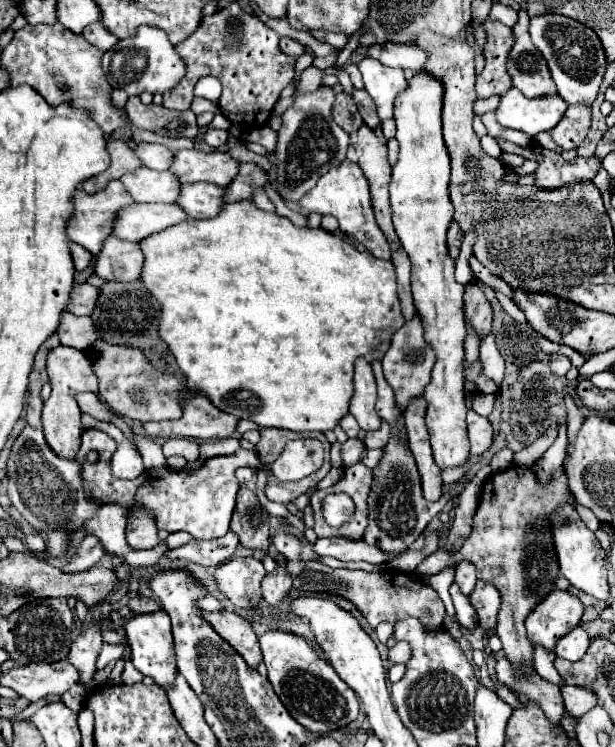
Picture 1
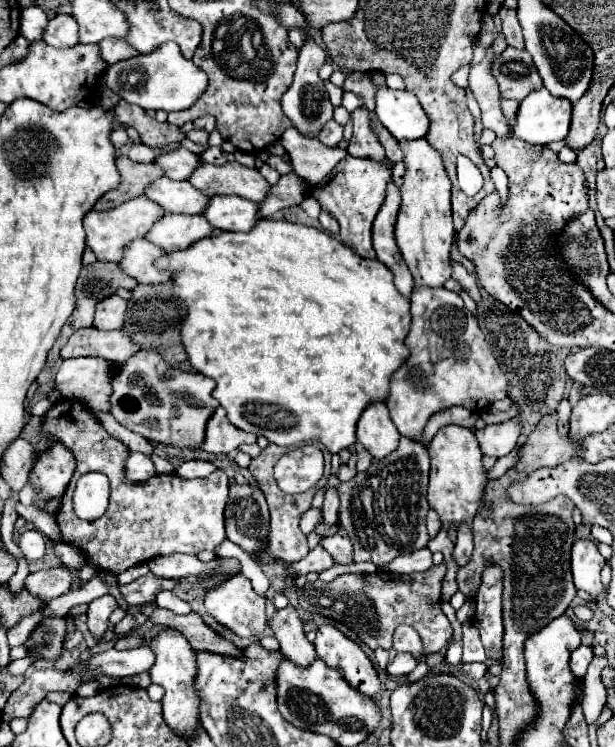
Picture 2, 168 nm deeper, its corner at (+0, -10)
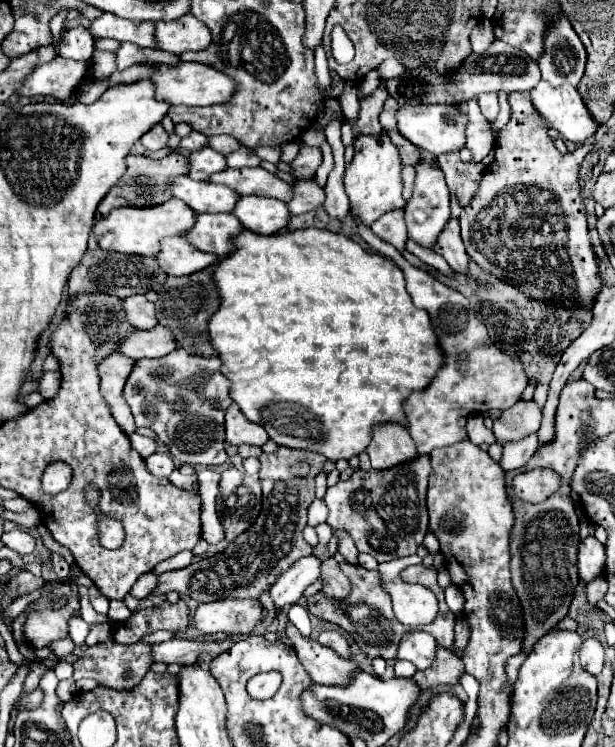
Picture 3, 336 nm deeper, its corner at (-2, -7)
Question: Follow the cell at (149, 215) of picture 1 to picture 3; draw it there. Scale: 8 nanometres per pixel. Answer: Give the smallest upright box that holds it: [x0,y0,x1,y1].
[184,214,242,256]

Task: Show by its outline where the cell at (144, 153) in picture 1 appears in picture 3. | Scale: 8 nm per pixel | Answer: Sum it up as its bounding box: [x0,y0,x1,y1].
[188,148,226,180]

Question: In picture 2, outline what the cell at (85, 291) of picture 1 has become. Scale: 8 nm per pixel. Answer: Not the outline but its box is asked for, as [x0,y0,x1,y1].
[94,295,128,329]

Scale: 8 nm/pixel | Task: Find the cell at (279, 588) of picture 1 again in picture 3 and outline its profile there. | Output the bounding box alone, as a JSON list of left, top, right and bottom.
[284,622,358,684]

